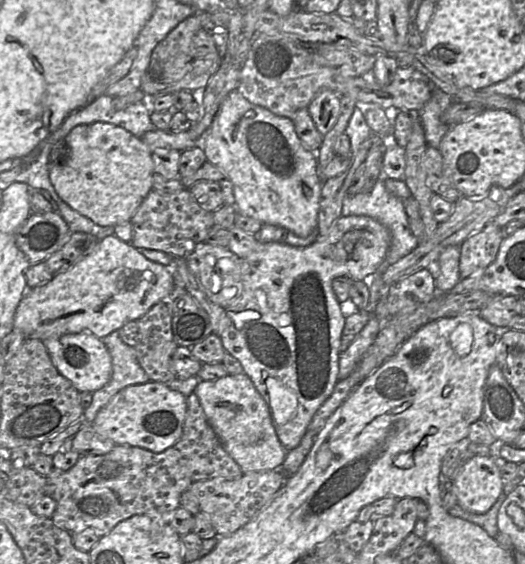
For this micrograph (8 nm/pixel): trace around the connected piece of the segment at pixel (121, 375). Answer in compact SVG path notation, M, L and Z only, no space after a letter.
M113 331L101 340L112 358L112 376L105 386L93 392L91 403L82 417L87 423L92 423L98 412L121 389L150 381L137 359L135 347L124 343L118 331Z

